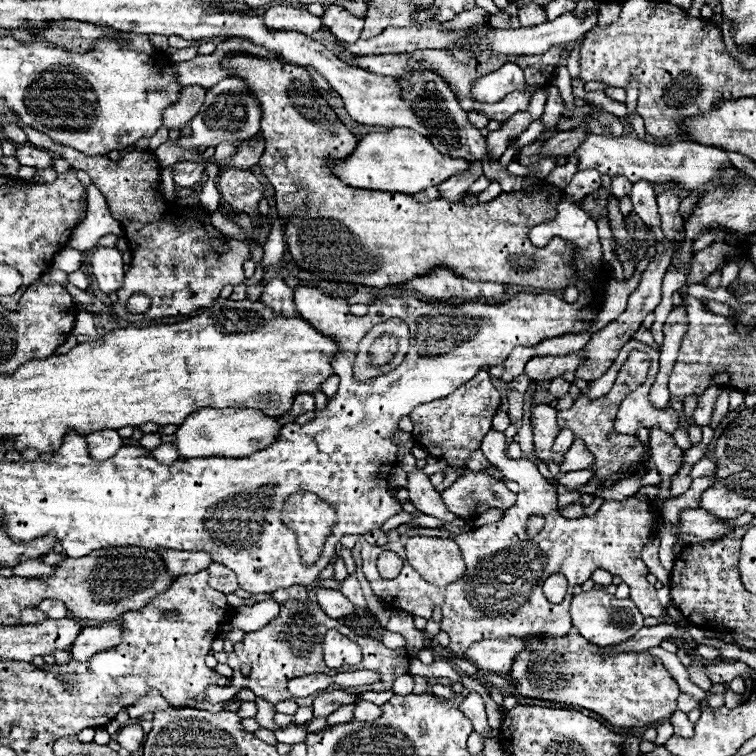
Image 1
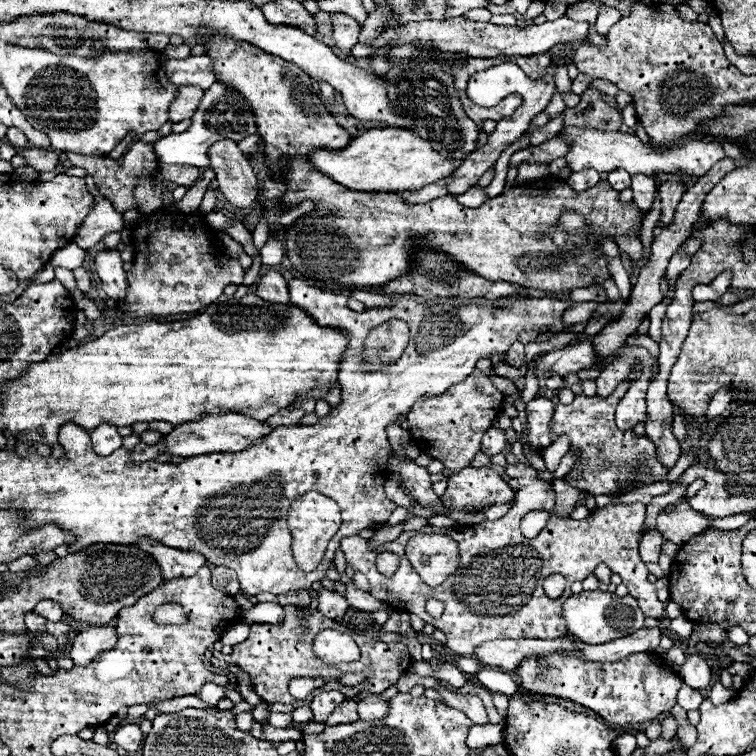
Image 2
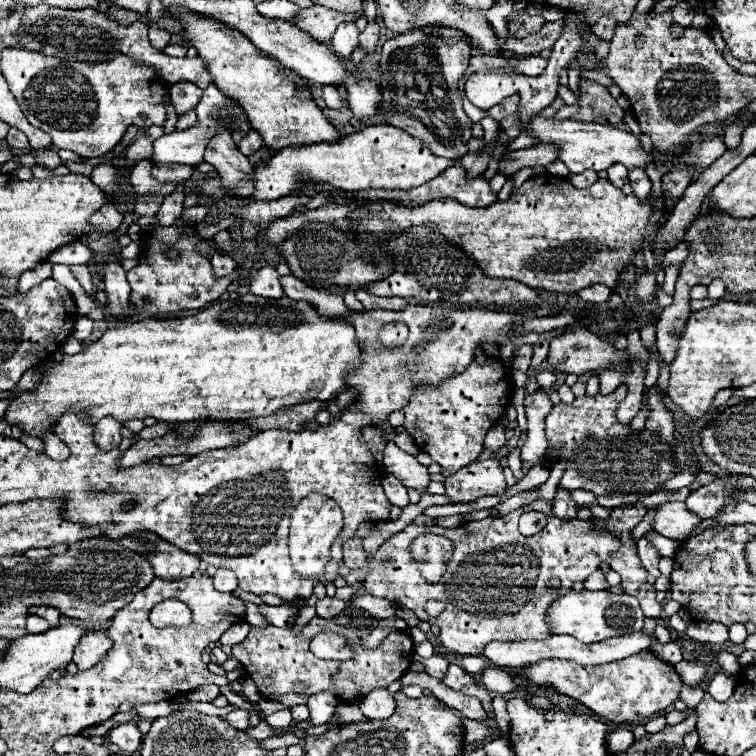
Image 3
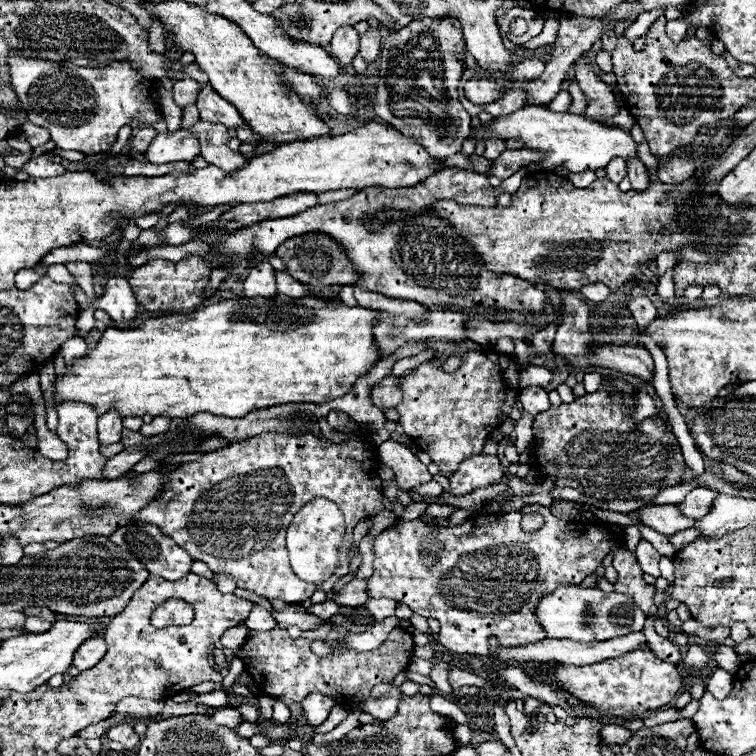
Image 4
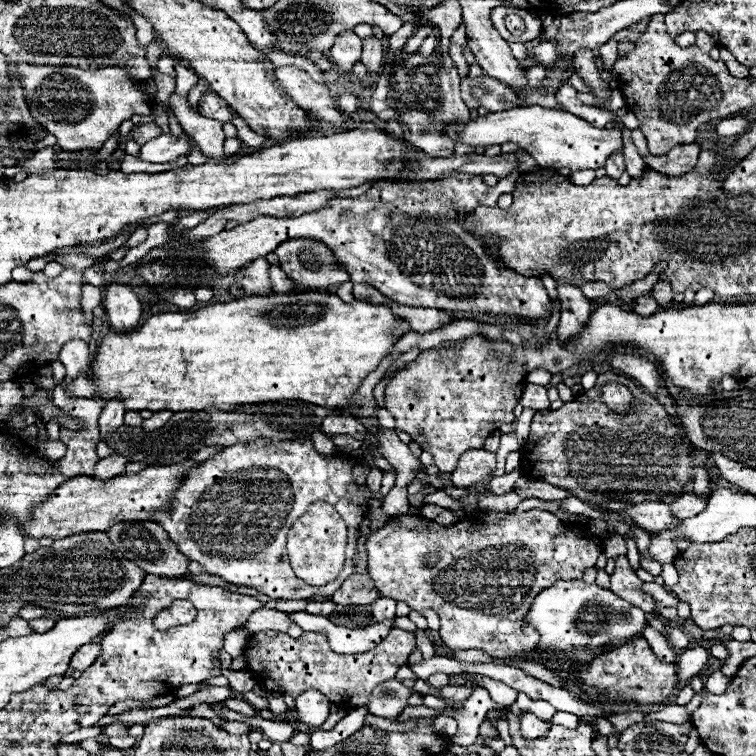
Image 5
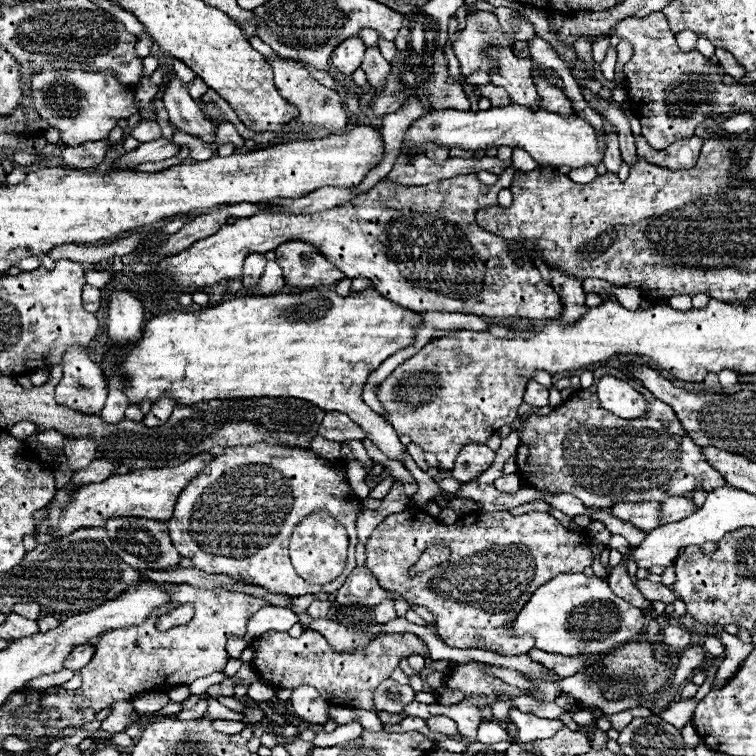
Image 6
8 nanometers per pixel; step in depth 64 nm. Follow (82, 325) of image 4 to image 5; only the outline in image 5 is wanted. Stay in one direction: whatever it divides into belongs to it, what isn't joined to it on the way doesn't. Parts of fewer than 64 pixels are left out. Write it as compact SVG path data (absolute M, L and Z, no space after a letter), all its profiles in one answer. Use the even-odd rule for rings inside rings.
M84 280L84 284L82 284L82 312L84 312L84 316L86 316L88 322L94 320L92 310L94 310L96 306L100 306L100 300L102 300L100 288L96 288L96 286L92 286L92 284L88 284L88 282Z

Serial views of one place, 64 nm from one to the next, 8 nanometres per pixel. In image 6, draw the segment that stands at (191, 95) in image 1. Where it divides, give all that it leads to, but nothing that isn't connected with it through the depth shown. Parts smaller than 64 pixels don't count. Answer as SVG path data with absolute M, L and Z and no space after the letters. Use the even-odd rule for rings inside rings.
M174 58L174 62L172 62L172 68L174 68L176 76L180 78L180 82L182 82L184 86L188 86L194 78L198 78L198 76L196 76L184 62L180 62L180 60L176 60L176 58Z

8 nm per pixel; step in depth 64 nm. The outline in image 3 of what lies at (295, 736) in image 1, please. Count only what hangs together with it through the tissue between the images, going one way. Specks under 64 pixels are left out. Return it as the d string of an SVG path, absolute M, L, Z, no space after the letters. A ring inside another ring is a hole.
M264 720L256 728L248 728L248 734L252 734L256 740L268 740L268 738L276 736L276 732Z

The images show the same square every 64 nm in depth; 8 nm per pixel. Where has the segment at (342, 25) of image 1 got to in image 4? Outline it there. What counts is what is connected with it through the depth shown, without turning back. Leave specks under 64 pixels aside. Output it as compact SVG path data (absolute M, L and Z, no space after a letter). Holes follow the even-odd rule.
M342 26L334 32L330 42L332 56L342 64L352 64L352 58L358 54L358 32L354 26Z

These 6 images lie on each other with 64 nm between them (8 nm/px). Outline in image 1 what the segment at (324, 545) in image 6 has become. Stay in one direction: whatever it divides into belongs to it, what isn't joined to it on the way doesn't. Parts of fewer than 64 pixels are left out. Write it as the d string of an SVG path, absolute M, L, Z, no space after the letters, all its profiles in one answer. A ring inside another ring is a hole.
M296 492L286 498L280 520L298 536L298 546L306 564L314 564L324 540L332 534L336 512L312 492Z

